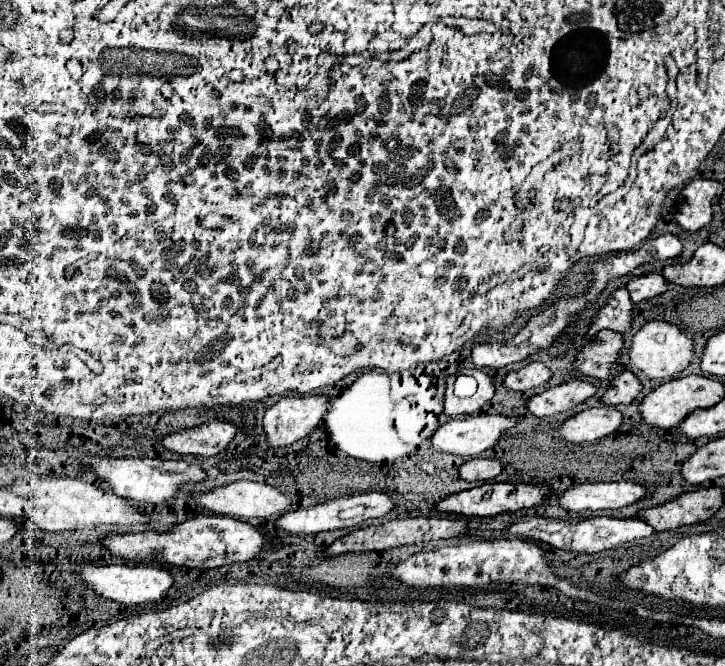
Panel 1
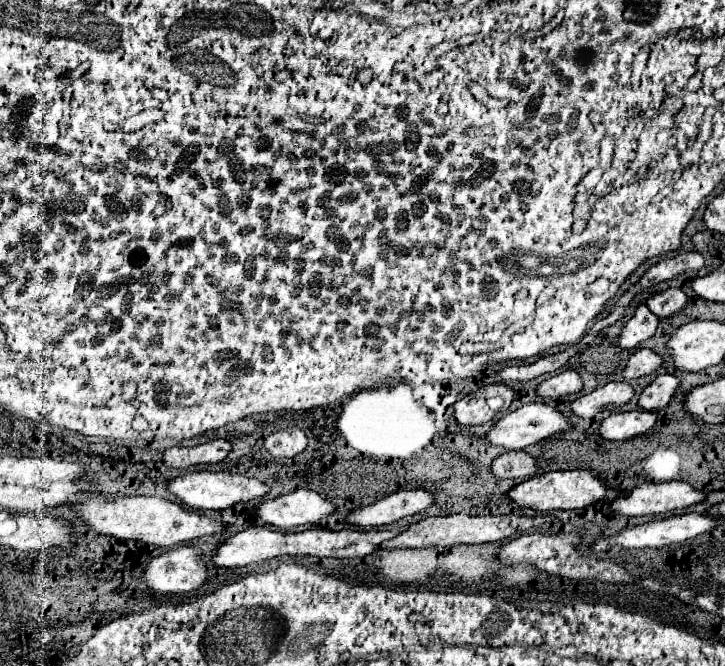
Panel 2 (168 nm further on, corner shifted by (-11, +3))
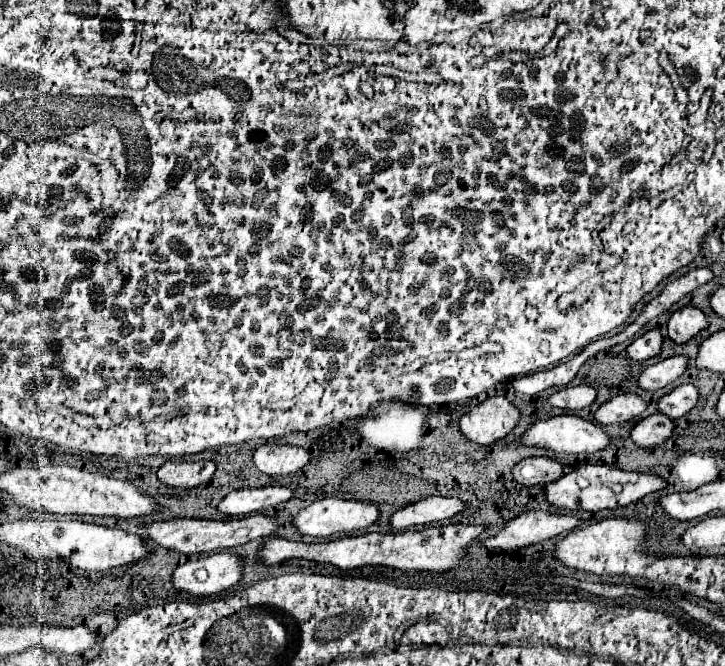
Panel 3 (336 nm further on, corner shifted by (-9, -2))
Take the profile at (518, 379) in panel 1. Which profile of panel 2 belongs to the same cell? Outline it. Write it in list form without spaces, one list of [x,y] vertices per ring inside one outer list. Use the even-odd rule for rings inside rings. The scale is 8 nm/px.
[[[564,370],[564,372],[554,374],[554,376],[550,376],[548,380],[544,380],[544,382],[538,386],[536,394],[540,394],[542,398],[560,400],[560,398],[564,398],[564,396],[568,396],[568,394],[574,394],[574,392],[578,392],[578,390],[582,390],[582,380],[580,380],[580,376],[578,376],[574,370]]]

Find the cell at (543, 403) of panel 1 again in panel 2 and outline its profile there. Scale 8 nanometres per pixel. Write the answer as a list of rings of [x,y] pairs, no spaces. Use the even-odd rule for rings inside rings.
[[[608,382],[604,386],[598,386],[596,390],[576,398],[570,402],[572,414],[580,418],[594,418],[598,412],[622,406],[634,396],[634,390],[628,382]]]

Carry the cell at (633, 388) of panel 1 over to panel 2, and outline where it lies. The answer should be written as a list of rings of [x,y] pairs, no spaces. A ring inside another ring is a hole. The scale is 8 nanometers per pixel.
[[[658,374],[644,390],[642,394],[638,396],[638,404],[644,408],[644,410],[658,410],[658,408],[664,408],[674,390],[678,388],[678,380],[670,374]]]

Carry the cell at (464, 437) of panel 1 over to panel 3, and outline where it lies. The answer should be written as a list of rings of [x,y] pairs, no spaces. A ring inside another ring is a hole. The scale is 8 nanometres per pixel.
[[[558,415],[536,421],[522,437],[524,445],[544,447],[552,453],[596,453],[612,445],[612,437],[602,429],[576,415]]]

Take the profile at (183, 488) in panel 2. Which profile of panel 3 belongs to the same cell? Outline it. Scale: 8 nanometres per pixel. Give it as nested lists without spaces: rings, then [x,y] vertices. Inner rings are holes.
[[[260,487],[260,489],[238,489],[228,493],[220,503],[218,511],[230,517],[246,517],[252,513],[260,513],[264,509],[272,509],[278,503],[290,501],[294,491],[290,487]]]

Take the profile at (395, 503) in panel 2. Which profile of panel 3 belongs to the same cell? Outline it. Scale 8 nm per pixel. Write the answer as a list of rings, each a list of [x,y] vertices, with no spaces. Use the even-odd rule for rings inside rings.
[[[426,497],[418,503],[412,503],[390,517],[390,525],[394,531],[410,529],[416,525],[428,525],[436,521],[450,519],[460,515],[466,509],[466,503],[458,497]]]

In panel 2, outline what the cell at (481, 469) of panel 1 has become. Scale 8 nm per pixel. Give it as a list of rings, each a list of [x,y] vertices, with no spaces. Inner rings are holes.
[[[504,452],[500,454],[492,466],[490,466],[492,474],[496,478],[528,478],[536,474],[536,462],[532,456],[528,456],[526,452]]]

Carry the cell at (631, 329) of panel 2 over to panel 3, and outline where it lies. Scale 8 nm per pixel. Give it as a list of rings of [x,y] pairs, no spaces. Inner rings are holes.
[[[652,329],[652,331],[644,333],[642,337],[636,337],[630,343],[628,355],[630,355],[630,359],[646,361],[650,357],[656,357],[660,353],[660,347],[662,347],[662,335],[658,329]]]

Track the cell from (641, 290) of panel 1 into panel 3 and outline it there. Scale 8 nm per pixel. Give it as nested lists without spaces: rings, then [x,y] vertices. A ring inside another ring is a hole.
[[[684,307],[672,313],[668,321],[668,337],[678,345],[688,343],[692,337],[696,337],[704,329],[708,329],[706,315],[696,307]]]

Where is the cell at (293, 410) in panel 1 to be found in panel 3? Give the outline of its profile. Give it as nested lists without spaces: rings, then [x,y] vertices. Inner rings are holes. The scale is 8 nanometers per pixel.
[[[264,443],[254,451],[254,465],[264,475],[288,475],[300,471],[308,463],[310,455],[302,447]]]

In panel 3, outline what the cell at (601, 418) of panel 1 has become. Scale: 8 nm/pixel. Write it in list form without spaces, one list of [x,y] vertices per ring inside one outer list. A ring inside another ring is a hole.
[[[654,413],[642,421],[636,423],[630,437],[634,443],[642,447],[658,447],[664,441],[668,441],[674,433],[674,421],[664,413]]]

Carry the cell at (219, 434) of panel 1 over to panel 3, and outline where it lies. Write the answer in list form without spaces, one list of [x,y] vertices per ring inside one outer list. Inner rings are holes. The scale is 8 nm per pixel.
[[[166,461],[158,469],[158,479],[174,489],[192,489],[202,483],[208,483],[214,471],[216,465],[212,461],[196,461],[196,463]]]

